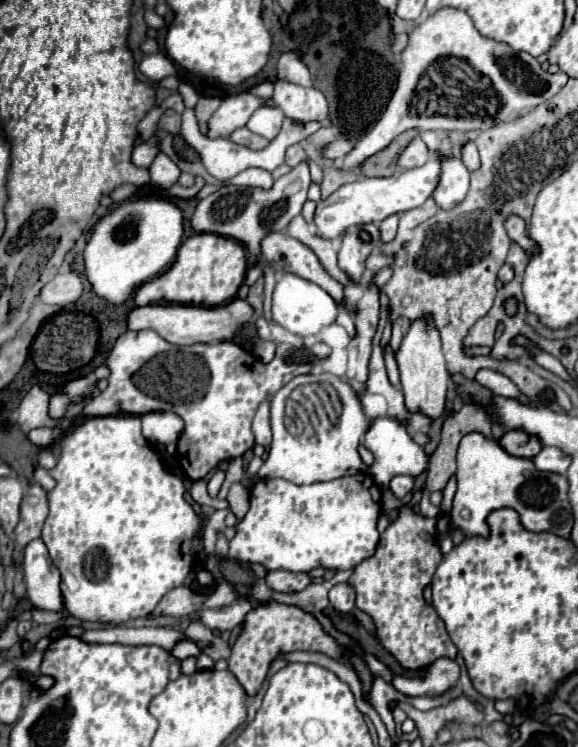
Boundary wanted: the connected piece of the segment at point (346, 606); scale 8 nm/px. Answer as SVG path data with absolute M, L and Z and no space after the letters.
M339 583L329 591L329 601L339 613L349 613L355 607L355 591L347 583Z

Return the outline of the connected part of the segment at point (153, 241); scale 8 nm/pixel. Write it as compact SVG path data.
M137 199L125 201L117 205L109 215L105 215L93 229L91 239L85 245L83 259L85 259L85 277L93 287L93 293L103 297L113 305L121 305L133 297L135 289L141 287L145 281L163 273L177 255L183 239L183 213L177 205L163 201L163 199Z

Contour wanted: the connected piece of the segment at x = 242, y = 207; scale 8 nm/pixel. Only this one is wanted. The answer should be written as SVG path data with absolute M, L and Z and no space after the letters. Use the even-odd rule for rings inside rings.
M301 161L297 167L293 167L291 173L277 179L269 191L255 187L235 187L235 185L223 187L199 201L191 217L191 227L197 233L217 233L223 237L237 239L243 245L247 245L251 257L261 255L259 251L261 239L269 235L269 231L283 231L289 225L289 221L301 213L301 207L307 201L309 185L311 185L309 163Z

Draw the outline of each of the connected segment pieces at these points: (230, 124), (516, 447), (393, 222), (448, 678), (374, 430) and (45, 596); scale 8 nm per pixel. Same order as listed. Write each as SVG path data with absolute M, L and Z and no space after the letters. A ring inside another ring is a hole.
M247 91L225 97L209 119L209 137L229 137L237 127L245 127L251 113L263 103L263 99Z
M505 431L503 437L499 439L499 445L515 457L525 457L533 459L537 451L541 451L539 439L533 439L533 435L525 435L525 431Z
M391 215L389 219L381 221L379 223L379 231L381 231L381 241L389 243L397 233L397 215Z
M437 659L429 669L425 677L407 679L401 675L391 677L391 685L409 697L421 697L421 695L443 695L449 689L457 685L459 679L459 665L453 659Z
M377 417L377 419L373 419L373 423L369 425L369 429L365 433L365 447L375 457L375 463L369 467L371 479L383 489L389 487L397 499L403 499L413 489L415 477L421 475L429 465L429 459L423 451L423 447L417 445L411 439L411 435L407 433L407 421L401 421L401 419L395 419L395 417ZM405 475L411 475L411 477L405 477Z
M33 539L25 547L25 585L27 597L35 607L47 611L61 611L61 575L49 557L41 539Z

